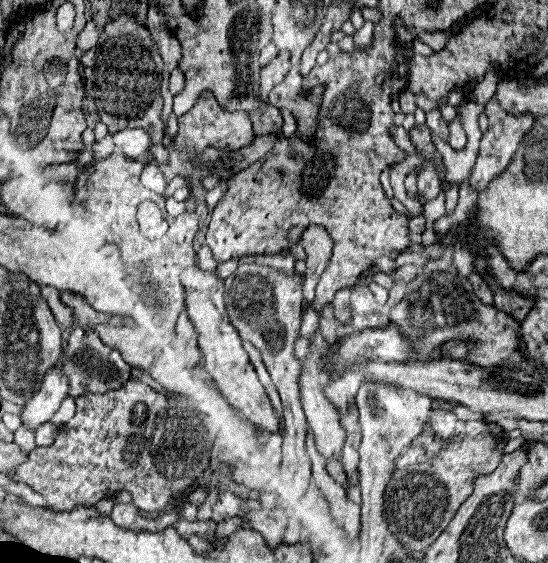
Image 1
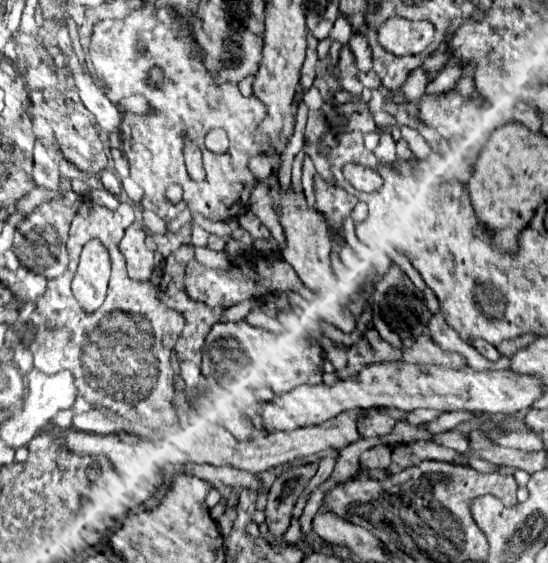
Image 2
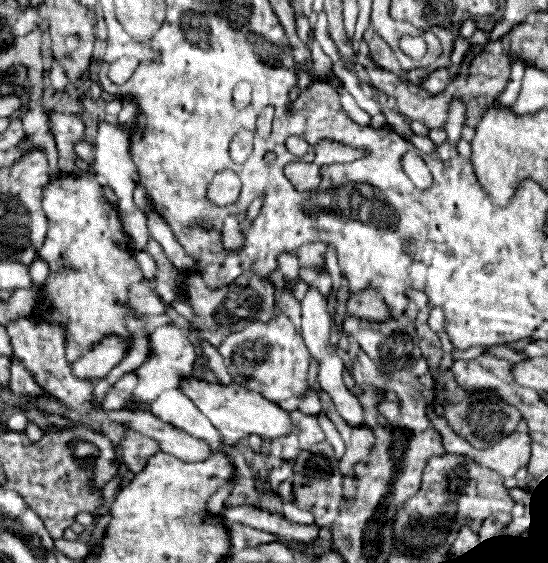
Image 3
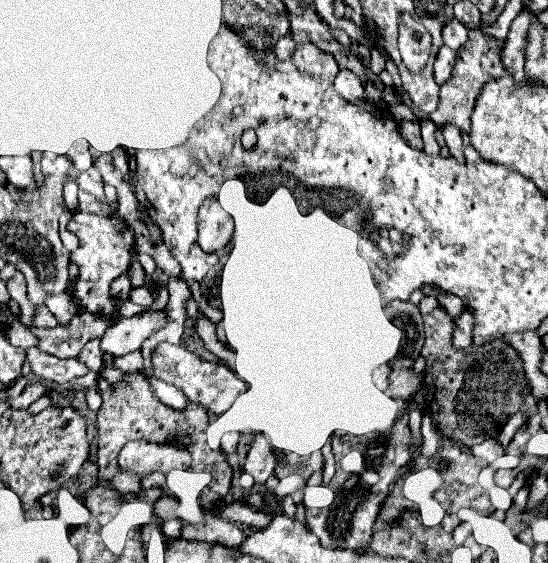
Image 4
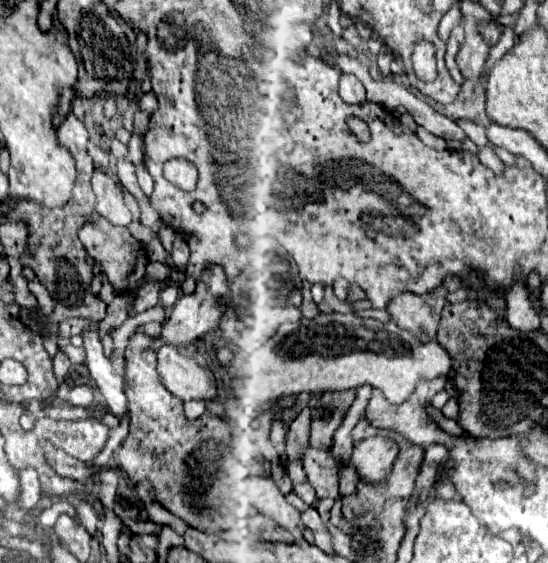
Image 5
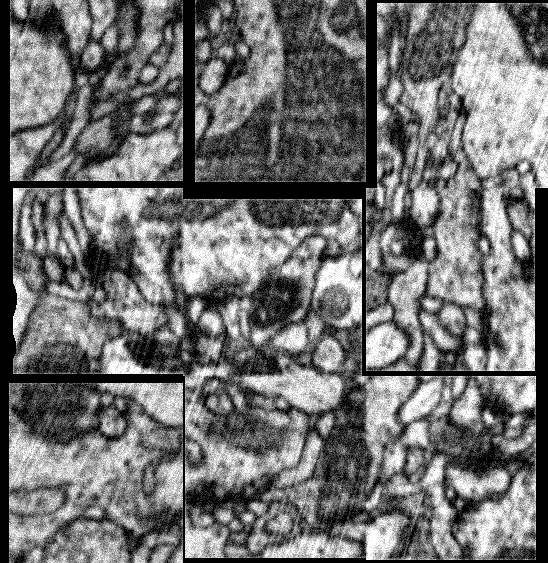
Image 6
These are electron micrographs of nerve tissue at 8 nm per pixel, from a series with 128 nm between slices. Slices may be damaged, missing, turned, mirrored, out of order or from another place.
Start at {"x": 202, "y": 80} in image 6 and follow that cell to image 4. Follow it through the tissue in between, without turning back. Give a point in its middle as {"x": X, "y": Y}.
{"x": 348, "y": 85}

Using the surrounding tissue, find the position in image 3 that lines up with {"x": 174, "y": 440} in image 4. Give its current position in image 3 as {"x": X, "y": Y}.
{"x": 204, "y": 453}

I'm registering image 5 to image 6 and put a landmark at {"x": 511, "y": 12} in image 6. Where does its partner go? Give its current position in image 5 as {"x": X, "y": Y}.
{"x": 23, "y": 16}

